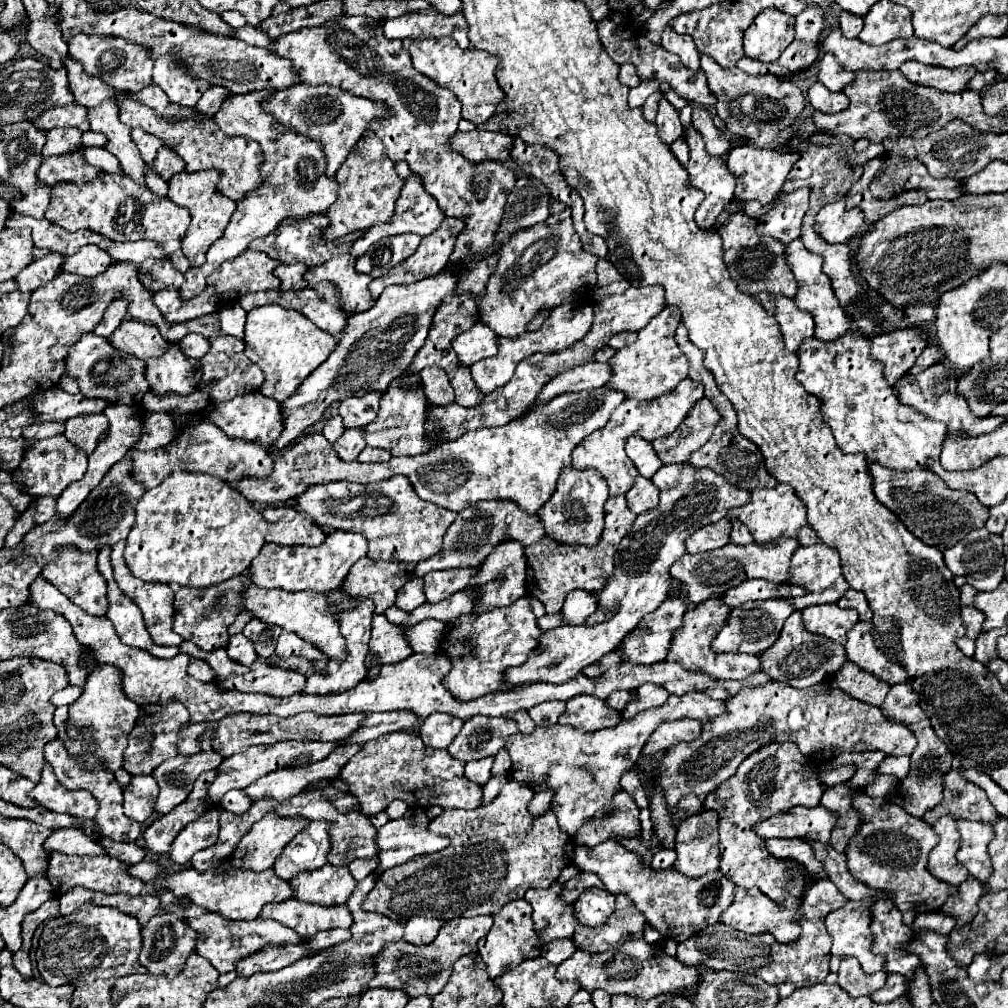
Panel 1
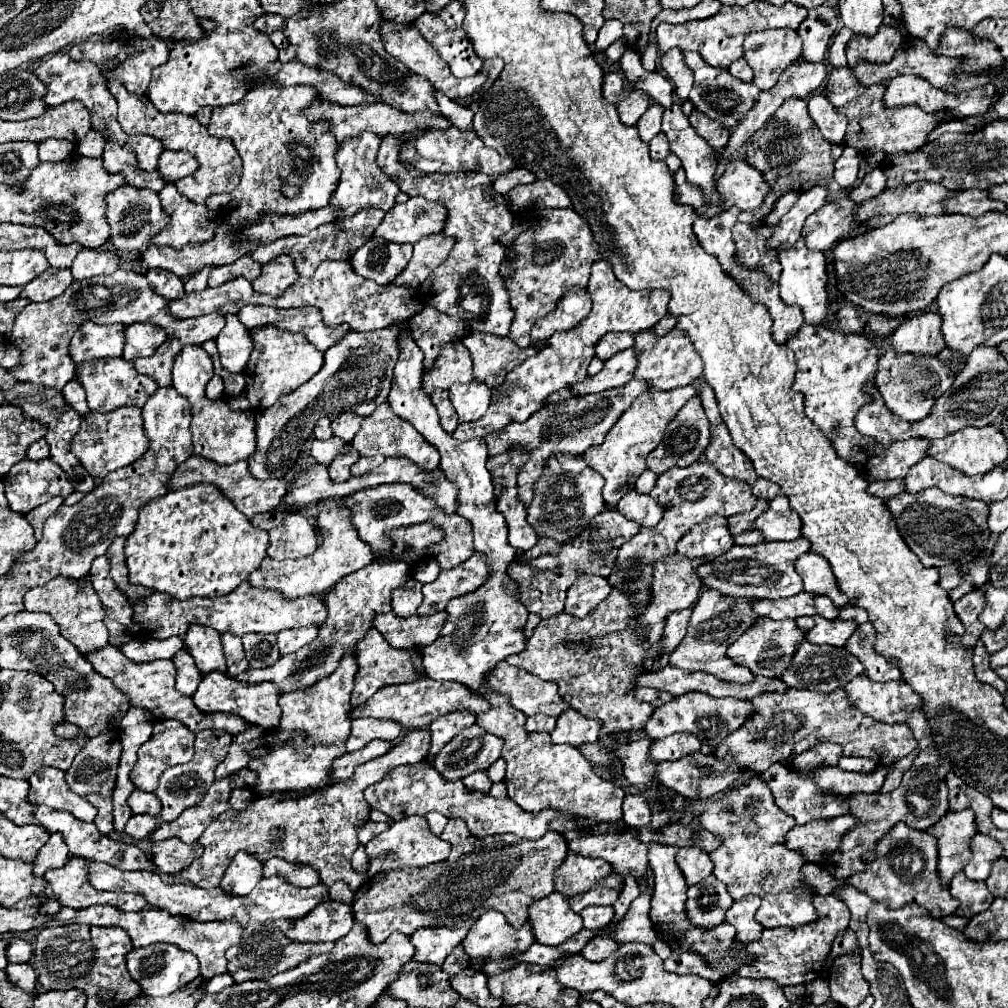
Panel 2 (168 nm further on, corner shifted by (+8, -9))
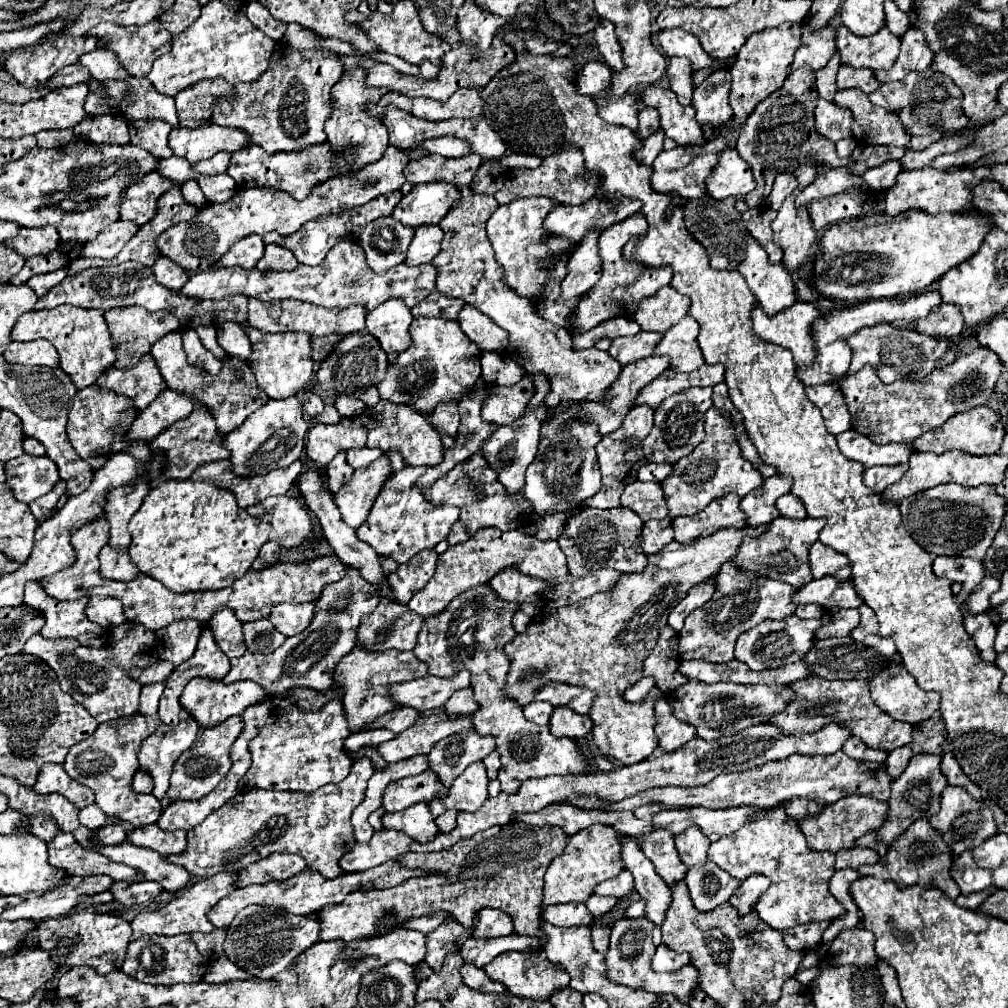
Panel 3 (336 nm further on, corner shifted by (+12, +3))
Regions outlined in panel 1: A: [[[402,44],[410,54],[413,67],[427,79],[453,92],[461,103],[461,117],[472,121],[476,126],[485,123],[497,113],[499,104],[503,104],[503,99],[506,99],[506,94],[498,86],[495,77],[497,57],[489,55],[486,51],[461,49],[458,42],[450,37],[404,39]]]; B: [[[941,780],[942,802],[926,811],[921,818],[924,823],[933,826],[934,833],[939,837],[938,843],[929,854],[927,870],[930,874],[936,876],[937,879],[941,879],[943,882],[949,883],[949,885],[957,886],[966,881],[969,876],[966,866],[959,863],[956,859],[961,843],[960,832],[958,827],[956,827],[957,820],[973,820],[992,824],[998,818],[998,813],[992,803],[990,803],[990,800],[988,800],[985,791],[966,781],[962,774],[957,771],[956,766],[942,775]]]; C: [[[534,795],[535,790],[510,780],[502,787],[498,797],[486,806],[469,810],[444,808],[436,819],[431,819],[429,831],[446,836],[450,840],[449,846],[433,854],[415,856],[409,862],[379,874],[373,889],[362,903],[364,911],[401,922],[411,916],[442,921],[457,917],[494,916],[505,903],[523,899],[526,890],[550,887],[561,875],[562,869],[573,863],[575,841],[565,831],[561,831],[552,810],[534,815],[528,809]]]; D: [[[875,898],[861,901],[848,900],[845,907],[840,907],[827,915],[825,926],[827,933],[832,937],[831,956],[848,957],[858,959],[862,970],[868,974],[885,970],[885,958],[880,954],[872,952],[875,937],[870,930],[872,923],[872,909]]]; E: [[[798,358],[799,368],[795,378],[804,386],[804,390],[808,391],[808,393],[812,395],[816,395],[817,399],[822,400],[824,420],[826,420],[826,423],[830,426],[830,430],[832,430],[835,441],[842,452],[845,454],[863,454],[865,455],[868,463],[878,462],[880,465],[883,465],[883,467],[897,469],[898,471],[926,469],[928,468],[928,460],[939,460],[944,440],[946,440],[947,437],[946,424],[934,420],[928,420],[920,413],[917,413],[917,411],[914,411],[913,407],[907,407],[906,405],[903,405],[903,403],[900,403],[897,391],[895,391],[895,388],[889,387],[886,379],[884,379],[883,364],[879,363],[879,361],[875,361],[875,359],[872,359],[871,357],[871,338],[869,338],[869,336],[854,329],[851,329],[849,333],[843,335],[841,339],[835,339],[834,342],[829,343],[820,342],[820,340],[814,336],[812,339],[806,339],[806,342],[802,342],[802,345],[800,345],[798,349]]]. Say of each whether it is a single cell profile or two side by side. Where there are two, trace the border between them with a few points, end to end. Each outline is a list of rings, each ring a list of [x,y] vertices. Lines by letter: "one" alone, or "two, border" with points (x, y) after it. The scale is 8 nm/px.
A: one
B: two, border (956, 820), (952, 816), (945, 815), (941, 816), (932, 825)
C: one
D: one
E: one

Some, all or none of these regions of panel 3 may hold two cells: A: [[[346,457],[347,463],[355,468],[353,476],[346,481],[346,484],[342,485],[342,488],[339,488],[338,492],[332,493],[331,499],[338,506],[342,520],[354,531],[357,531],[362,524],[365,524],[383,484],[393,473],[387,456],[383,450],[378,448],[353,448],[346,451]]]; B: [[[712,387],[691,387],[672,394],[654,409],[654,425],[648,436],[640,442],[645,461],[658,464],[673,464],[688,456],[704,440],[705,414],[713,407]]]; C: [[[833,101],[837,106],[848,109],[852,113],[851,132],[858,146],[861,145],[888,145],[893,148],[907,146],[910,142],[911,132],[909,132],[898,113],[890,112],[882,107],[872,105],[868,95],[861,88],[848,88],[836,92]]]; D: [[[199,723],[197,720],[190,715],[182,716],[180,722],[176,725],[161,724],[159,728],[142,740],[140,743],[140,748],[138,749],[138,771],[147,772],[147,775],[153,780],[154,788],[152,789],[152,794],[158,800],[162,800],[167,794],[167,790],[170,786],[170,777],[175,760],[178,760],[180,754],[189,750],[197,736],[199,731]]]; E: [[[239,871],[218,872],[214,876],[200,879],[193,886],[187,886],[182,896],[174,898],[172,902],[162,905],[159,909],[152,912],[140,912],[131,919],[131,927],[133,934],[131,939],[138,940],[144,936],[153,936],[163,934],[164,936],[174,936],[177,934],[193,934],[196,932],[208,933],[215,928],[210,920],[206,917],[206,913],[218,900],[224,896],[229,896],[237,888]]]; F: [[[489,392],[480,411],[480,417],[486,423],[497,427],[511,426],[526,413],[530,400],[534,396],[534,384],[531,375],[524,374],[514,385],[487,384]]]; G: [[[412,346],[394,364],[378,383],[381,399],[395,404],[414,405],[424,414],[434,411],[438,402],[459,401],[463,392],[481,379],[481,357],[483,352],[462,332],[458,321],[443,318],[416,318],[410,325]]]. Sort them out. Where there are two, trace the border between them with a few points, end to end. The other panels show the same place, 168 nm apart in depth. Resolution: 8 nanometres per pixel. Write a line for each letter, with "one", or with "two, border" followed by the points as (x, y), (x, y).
A: two, border (384, 455), (369, 462), (355, 469)
B: one
C: one
D: one
E: one
F: one
G: one

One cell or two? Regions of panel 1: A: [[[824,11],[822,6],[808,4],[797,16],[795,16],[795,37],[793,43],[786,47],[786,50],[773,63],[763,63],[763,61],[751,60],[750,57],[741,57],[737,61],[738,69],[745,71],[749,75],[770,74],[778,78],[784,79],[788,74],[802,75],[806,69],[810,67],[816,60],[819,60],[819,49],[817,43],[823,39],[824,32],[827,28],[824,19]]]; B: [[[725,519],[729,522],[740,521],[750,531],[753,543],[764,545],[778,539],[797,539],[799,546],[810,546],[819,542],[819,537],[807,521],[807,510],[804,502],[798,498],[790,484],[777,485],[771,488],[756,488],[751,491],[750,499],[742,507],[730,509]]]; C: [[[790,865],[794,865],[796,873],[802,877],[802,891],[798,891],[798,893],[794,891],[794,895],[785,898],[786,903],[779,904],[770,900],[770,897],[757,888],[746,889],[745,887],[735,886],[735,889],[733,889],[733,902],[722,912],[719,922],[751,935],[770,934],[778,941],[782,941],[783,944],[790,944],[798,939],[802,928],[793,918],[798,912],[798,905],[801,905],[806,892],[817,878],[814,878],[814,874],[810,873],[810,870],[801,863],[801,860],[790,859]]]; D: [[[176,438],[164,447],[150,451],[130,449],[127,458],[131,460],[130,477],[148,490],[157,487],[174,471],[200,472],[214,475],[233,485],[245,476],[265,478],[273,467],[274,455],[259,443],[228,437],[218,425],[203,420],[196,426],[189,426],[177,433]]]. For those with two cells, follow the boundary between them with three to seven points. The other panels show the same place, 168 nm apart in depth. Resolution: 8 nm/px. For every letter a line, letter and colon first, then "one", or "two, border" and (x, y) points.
A: one
B: one
C: one
D: one

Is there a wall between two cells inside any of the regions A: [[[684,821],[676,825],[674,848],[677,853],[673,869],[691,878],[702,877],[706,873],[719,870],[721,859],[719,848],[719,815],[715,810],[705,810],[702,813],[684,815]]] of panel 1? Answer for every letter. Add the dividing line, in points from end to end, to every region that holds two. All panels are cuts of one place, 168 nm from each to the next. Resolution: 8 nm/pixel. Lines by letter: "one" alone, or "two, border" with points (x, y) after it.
A: one

